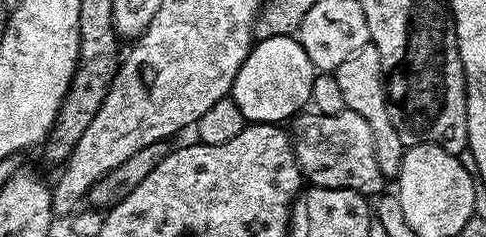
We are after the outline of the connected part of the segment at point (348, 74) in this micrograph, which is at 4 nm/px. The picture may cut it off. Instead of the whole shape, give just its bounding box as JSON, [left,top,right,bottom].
[333,43,408,178]

